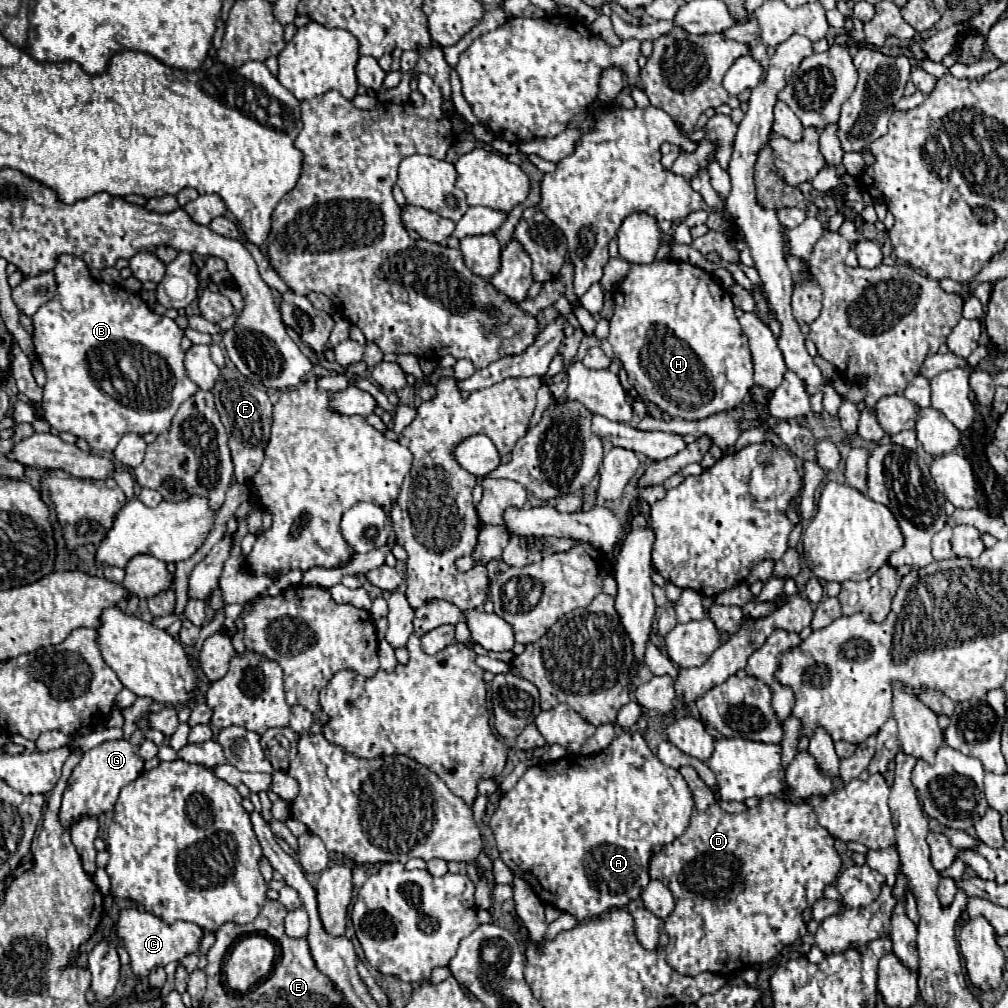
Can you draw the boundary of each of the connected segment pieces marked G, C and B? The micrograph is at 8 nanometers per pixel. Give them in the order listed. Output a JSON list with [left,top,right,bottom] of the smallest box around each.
[[59,738,143,828],[117,908,205,976],[33,258,199,454]]

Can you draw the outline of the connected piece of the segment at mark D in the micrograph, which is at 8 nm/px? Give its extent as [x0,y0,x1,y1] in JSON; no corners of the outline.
[649,766,841,976]

